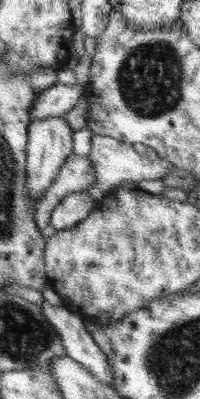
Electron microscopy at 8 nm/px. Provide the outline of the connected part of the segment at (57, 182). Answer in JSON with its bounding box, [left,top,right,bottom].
[34,154,96,239]

